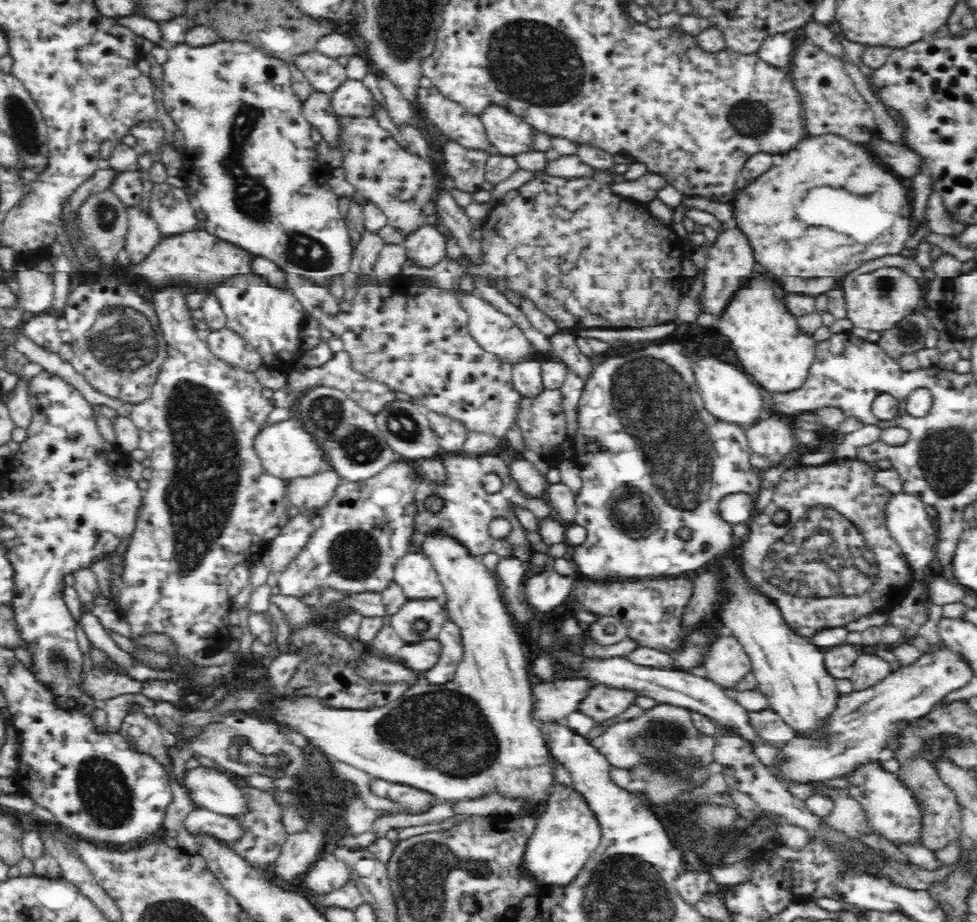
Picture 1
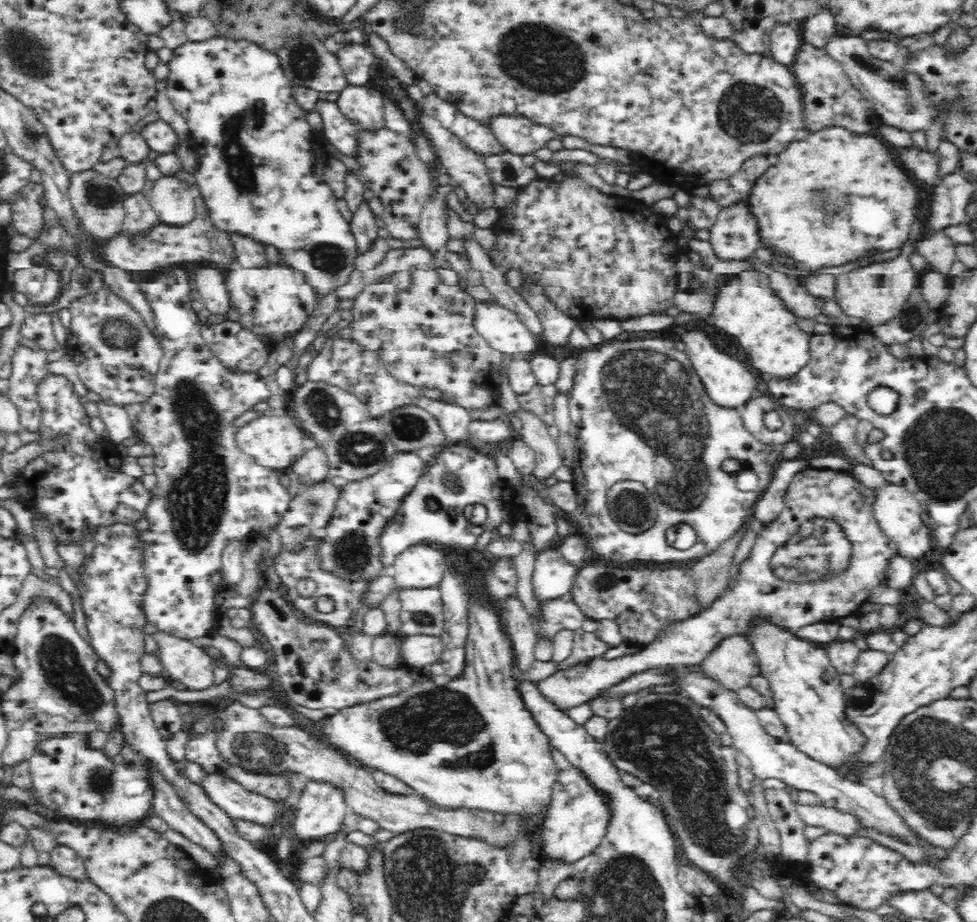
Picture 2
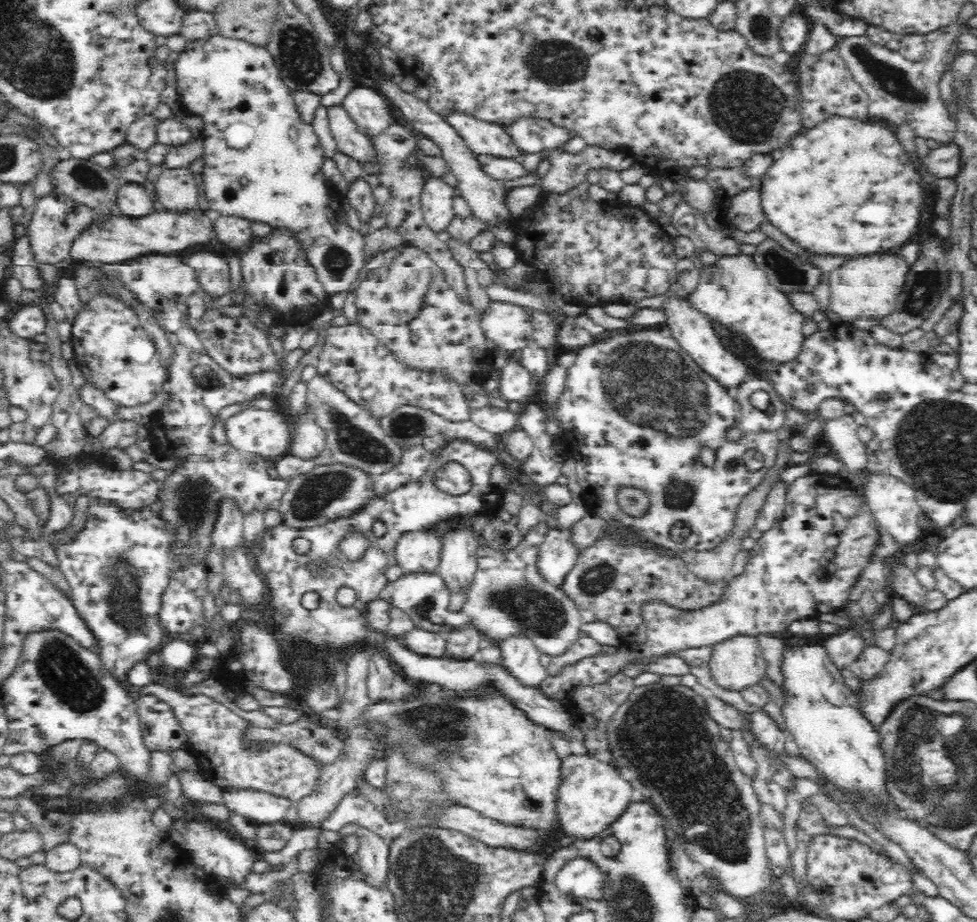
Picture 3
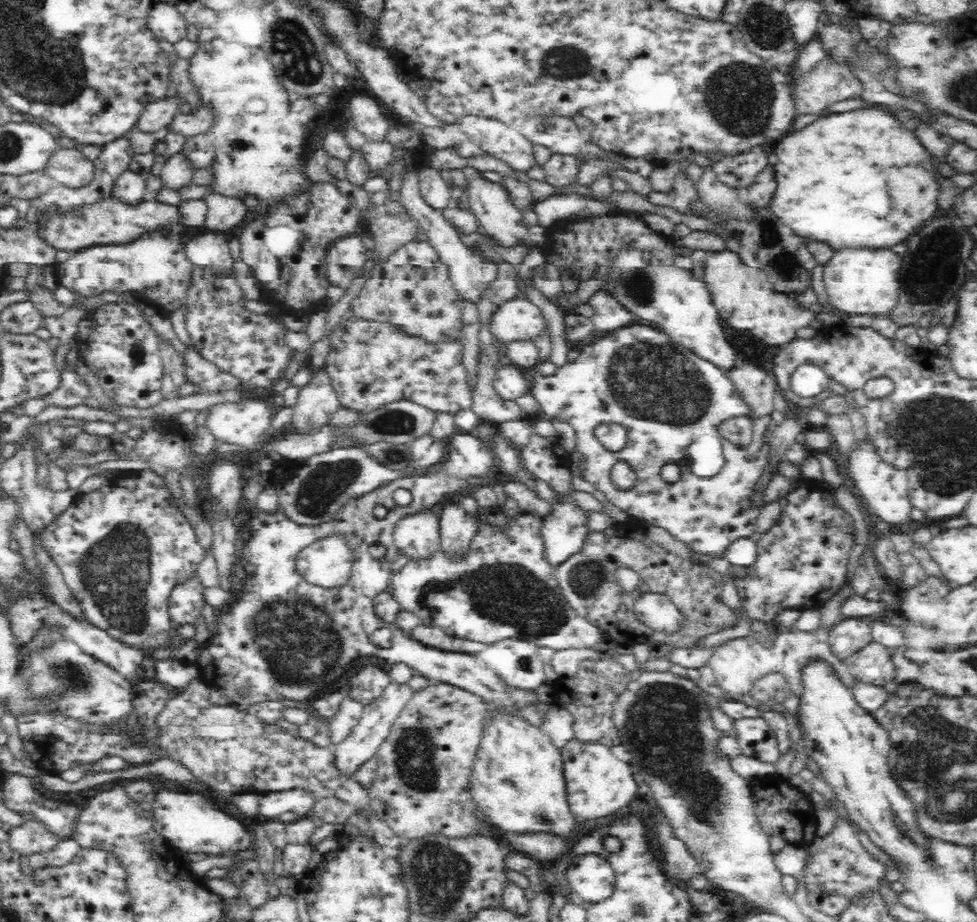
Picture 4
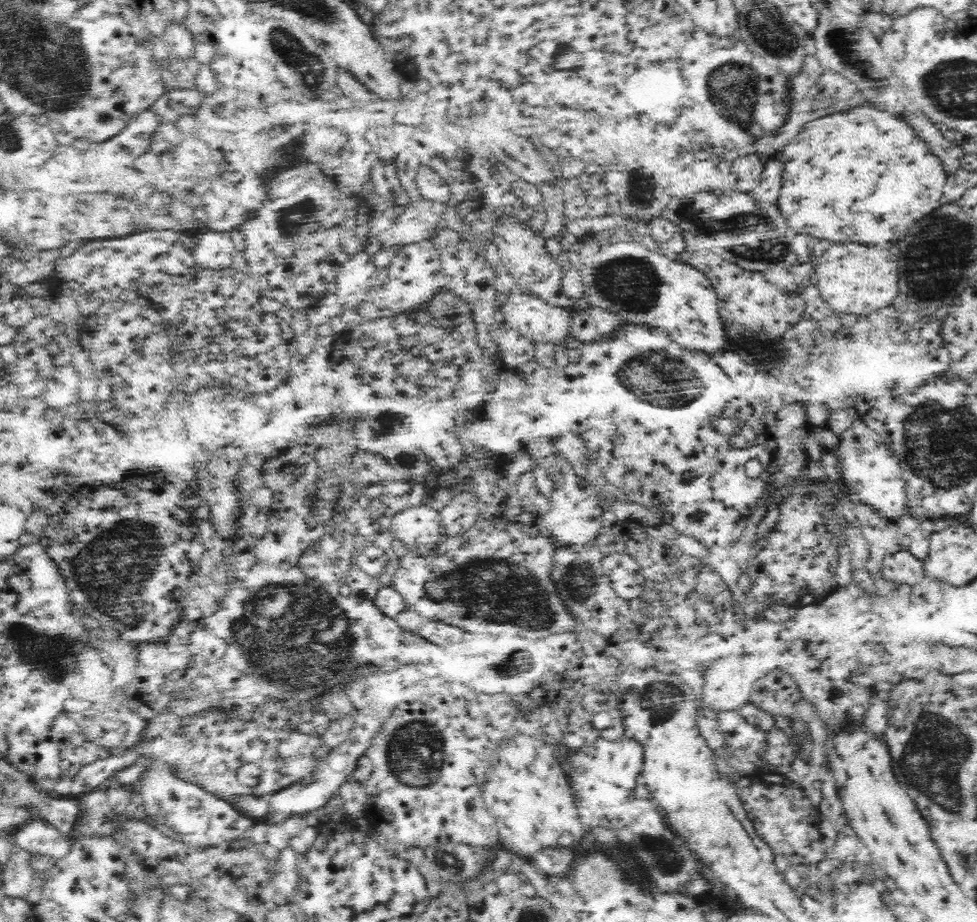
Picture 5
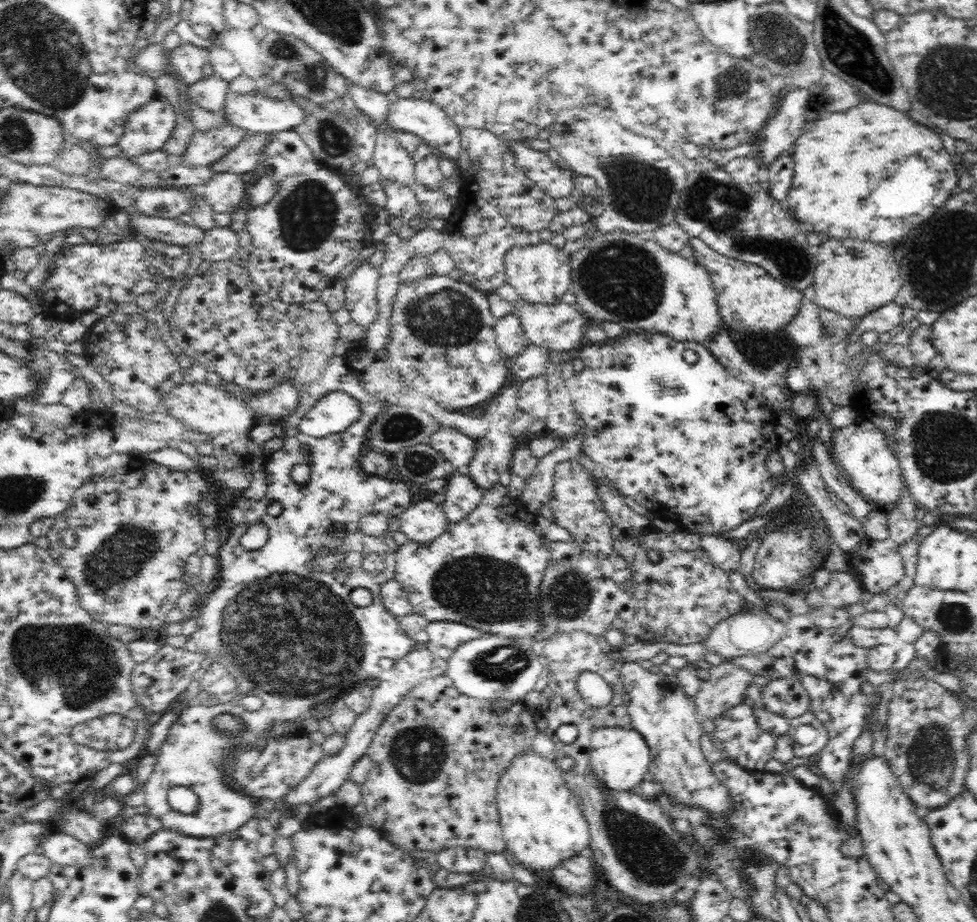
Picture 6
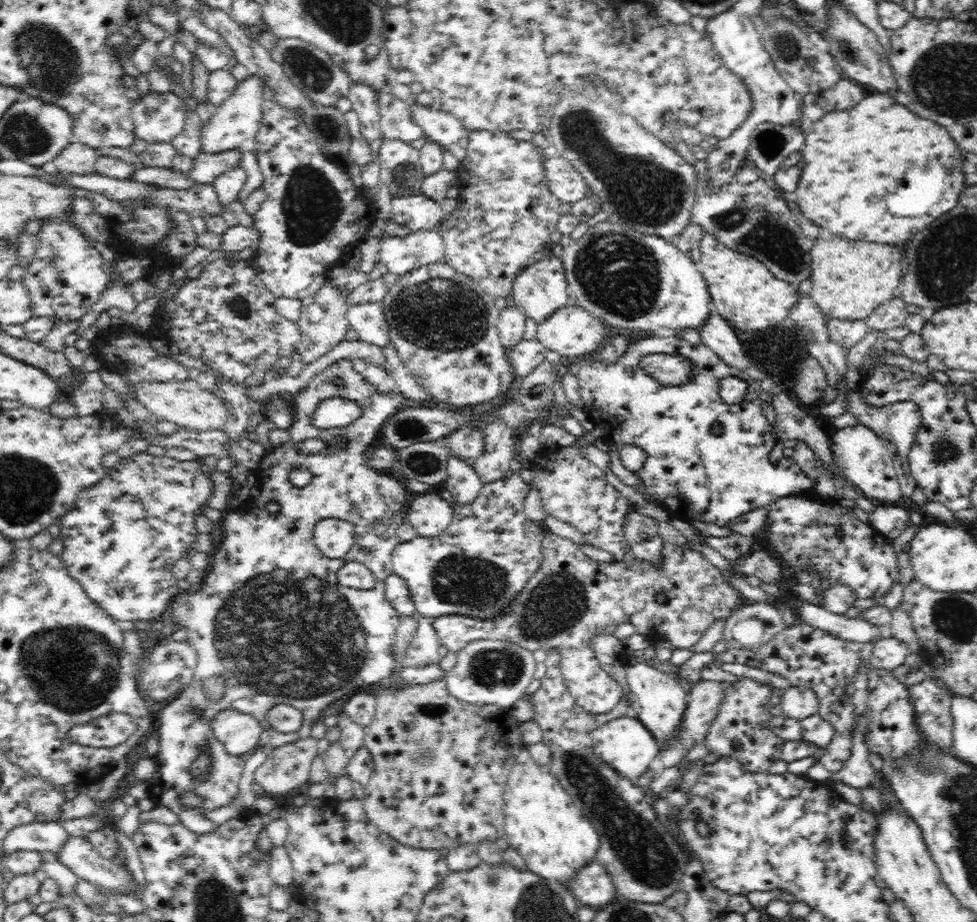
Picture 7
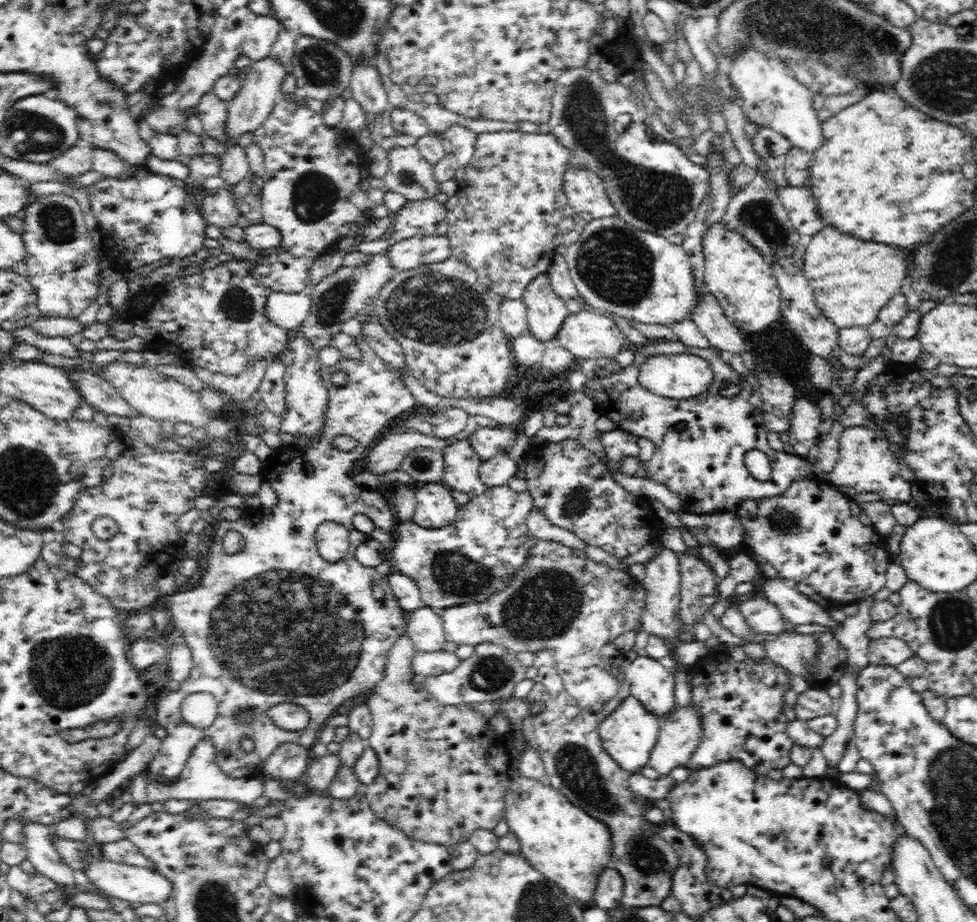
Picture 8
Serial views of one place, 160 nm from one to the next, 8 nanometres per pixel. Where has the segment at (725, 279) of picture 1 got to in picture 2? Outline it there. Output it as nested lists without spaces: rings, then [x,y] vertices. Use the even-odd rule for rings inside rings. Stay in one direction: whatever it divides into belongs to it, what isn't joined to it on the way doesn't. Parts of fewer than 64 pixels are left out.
[[[748,200],[722,207],[710,231],[710,244],[720,260],[746,260],[763,247],[758,222]]]

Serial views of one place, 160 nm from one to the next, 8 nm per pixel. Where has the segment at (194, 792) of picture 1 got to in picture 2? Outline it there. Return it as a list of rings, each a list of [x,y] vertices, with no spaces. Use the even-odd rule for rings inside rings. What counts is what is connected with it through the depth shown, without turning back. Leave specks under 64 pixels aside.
[[[218,772],[207,774],[201,784],[212,802],[235,821],[250,821],[271,827],[283,813],[282,803],[246,790]]]

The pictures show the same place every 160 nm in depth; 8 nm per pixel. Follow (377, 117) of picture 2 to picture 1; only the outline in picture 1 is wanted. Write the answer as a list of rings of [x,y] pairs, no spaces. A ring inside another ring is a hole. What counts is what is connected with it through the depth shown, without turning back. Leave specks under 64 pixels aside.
[[[348,79],[336,88],[331,94],[332,107],[340,117],[369,116],[368,110],[376,101],[363,81]]]

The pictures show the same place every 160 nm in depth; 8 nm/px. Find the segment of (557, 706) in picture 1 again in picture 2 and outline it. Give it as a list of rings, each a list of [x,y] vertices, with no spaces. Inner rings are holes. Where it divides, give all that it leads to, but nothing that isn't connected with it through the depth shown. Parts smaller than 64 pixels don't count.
[[[807,468],[801,471],[794,476],[786,490],[785,506],[780,516],[760,530],[748,558],[728,578],[727,589],[704,610],[688,618],[666,623],[657,630],[652,642],[638,646],[635,653],[626,653],[614,660],[606,660],[601,656],[592,658],[586,664],[582,662],[567,670],[550,674],[537,683],[537,688],[550,703],[566,711],[587,703],[648,668],[683,669],[686,666],[700,665],[719,642],[732,635],[746,635],[758,622],[767,622],[786,632],[795,633],[805,624],[835,622],[839,617],[856,615],[860,606],[868,600],[868,594],[885,582],[887,560],[898,551],[873,515],[874,497],[875,489],[864,486],[843,470],[836,472]]]

